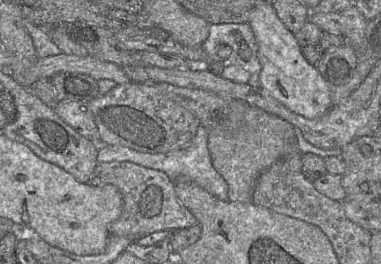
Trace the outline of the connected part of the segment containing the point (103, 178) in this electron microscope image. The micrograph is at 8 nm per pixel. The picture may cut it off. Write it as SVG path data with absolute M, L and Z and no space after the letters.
M128 161L98 163L89 183L93 186L112 184L121 192L122 213L109 225L110 235L137 240L156 231L172 232L198 223L192 212L178 200L175 183L162 171Z

